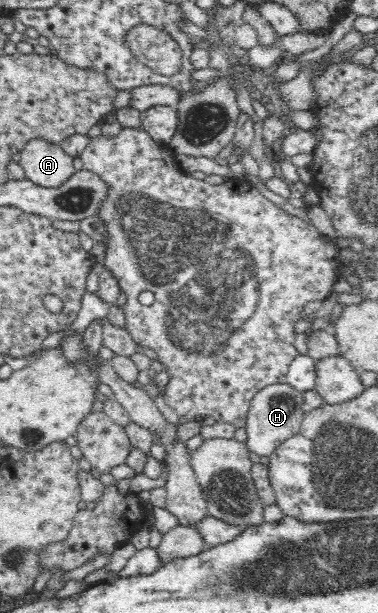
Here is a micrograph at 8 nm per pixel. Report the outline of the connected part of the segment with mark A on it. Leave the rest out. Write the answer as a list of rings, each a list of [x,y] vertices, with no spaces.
[[[32,138],[20,151],[20,161],[26,178],[42,187],[64,184],[74,173],[74,157],[59,144],[44,138]]]

